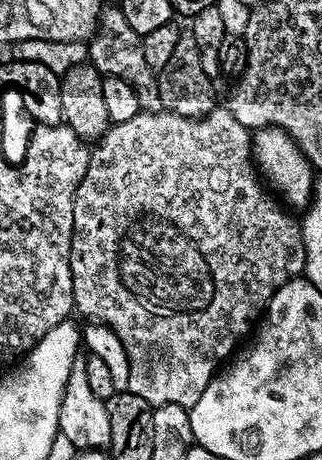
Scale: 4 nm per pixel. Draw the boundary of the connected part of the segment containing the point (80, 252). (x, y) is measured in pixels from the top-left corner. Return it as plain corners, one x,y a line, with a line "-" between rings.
226,108
211,110
200,118
187,118
171,112
141,112
134,116
134,120
109,125
103,138
95,143
88,159
86,176
82,176
76,189
74,228
68,263
72,273
73,307
88,306
89,312
96,317
93,319
109,326
126,348
126,356
130,360
130,393
142,396
142,400
149,402
153,408
162,404
178,404
191,408
198,404
198,396
206,392
206,388
221,369
220,361
233,357
232,349
247,336
256,317
258,322
267,311
274,294
288,281
305,273
304,235
297,219
295,222
287,213
291,214
265,189
258,177
252,157
252,134
248,127
238,124
238,120
234,120
234,116

